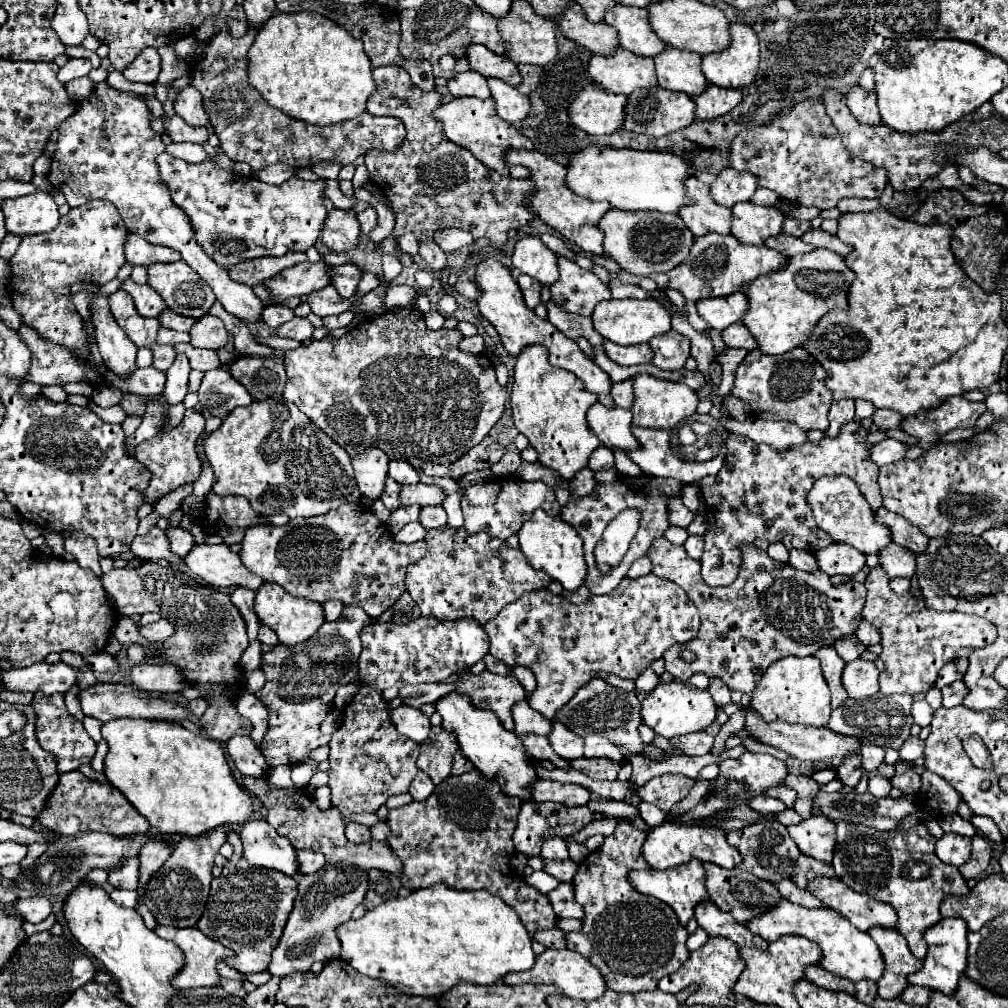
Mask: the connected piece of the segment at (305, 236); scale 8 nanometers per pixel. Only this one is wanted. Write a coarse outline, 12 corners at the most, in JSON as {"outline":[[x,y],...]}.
{"outline":[[158,156],[222,268],[306,252],[325,180],[270,186],[210,158]]}

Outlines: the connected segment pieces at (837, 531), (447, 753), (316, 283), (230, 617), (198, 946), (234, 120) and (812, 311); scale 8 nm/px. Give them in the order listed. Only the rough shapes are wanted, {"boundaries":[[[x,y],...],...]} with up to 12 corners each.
{"boundaries":[[[848,476],[808,494],[814,520],[838,544],[878,554],[886,526]],[[430,734],[416,766],[434,784],[450,776],[458,742],[452,734]],[[302,262],[264,286],[272,304],[330,284],[326,262]],[[160,562],[114,568],[102,584],[120,614],[176,628],[150,658],[178,666],[208,708],[216,742],[250,734],[244,618],[228,592]],[[158,924],[178,944],[184,968],[174,988],[218,986],[216,962],[232,956],[198,928]],[[224,22],[190,84],[230,160],[346,166],[396,150],[396,118],[320,128],[268,106],[246,76],[256,38]],[[828,250],[744,284],[742,324],[764,354],[848,310],[854,274]]]}

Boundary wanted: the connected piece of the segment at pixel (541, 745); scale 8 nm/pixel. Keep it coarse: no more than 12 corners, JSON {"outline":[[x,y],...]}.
{"outline":[[518,736],[532,760],[550,760],[556,768],[568,762],[554,756],[546,736]]}

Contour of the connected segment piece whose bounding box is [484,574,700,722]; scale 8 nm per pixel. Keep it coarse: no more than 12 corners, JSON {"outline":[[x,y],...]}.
{"outline":[[654,574],[572,604],[528,592],[484,630],[556,712],[594,672],[636,680],[698,634]]}

